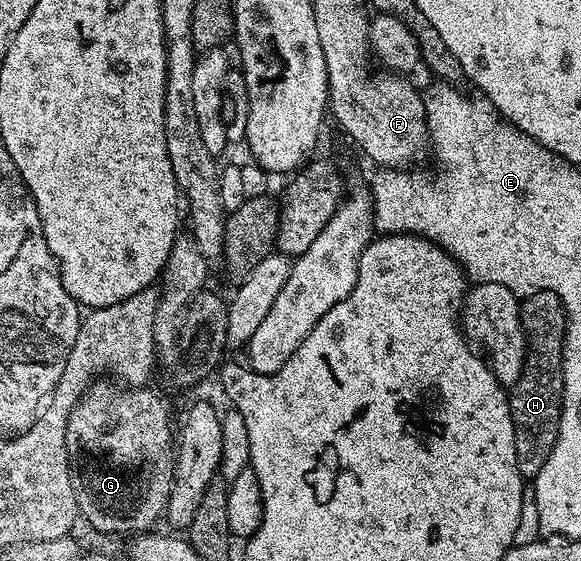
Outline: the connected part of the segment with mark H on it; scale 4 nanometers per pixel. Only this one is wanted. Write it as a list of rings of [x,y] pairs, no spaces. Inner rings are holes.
[[[535,291],[521,301],[521,326],[525,332],[525,366],[521,378],[508,390],[511,419],[515,423],[515,455],[522,478],[537,476],[555,447],[563,395],[565,304],[555,291]]]

